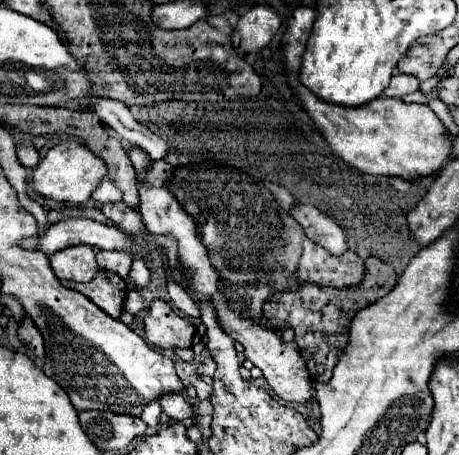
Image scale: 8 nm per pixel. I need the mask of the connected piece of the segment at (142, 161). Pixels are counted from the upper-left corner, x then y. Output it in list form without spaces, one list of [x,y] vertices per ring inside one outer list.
[[[134,148],[134,150],[130,150],[130,160],[132,160],[134,168],[136,168],[138,180],[142,180],[142,176],[144,176],[146,168],[152,164],[152,162],[150,162],[150,158],[148,158],[148,154],[144,154],[140,148]]]

